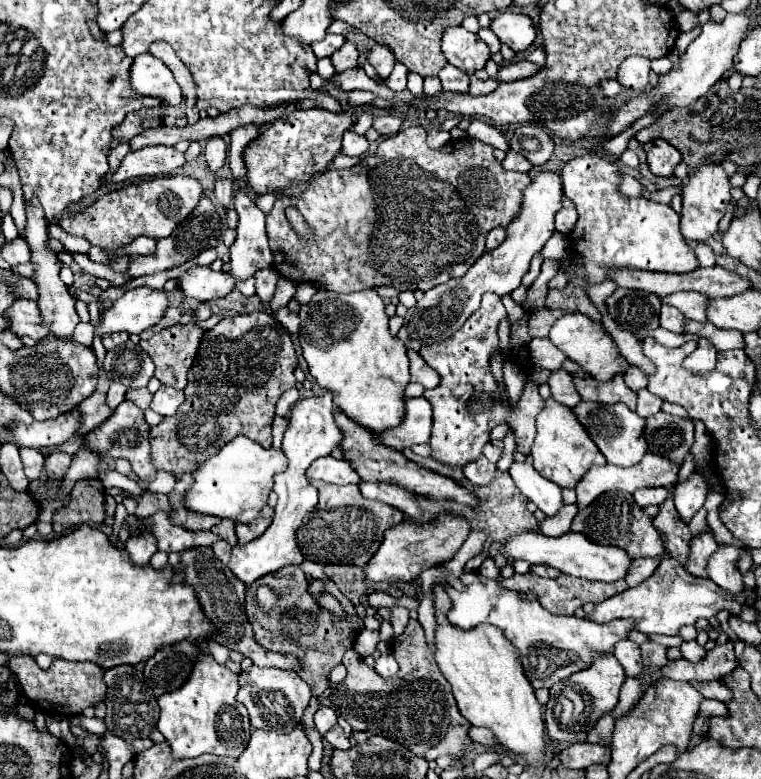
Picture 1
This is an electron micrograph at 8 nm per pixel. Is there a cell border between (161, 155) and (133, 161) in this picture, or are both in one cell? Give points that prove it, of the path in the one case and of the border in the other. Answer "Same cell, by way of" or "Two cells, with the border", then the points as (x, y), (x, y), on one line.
Same cell, by way of (147, 158)

